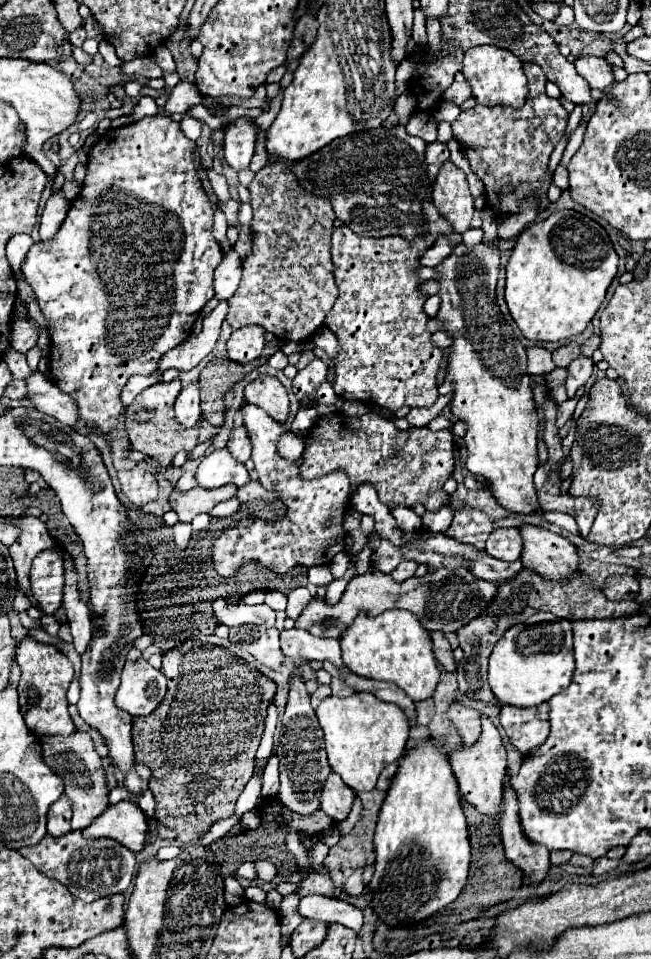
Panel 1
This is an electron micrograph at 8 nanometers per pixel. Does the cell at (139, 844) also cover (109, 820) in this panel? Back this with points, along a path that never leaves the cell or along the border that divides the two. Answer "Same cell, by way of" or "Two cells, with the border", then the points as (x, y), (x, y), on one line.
Same cell, by way of (126, 827)

